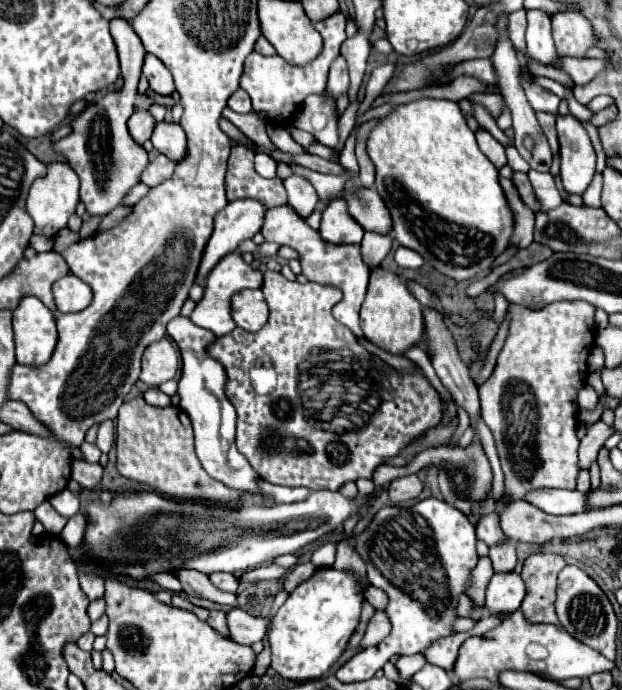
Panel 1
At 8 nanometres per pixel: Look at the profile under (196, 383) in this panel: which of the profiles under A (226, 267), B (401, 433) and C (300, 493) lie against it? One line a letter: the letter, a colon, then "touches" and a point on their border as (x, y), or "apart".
A: touches (202, 327)
B: touches (234, 408)
C: touches (258, 487)

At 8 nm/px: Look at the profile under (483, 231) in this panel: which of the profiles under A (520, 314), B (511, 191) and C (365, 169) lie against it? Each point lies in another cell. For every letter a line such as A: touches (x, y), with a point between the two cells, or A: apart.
A: apart
B: touches (510, 208)
C: touches (368, 153)

